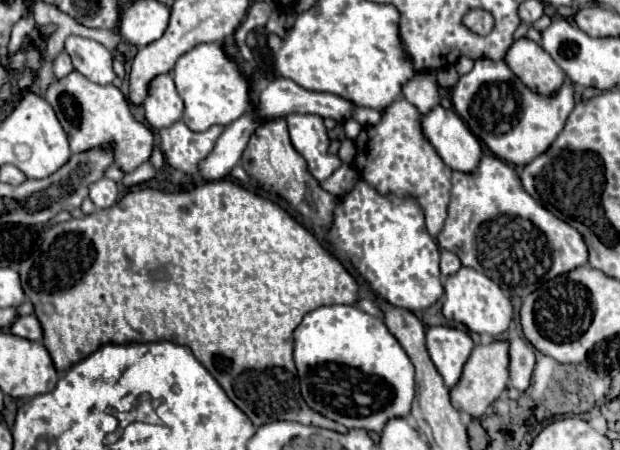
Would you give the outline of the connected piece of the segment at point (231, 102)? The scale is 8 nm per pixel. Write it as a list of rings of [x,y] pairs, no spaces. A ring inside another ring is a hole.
[[[208,42],[198,44],[196,48],[180,56],[172,70],[172,76],[184,102],[182,122],[186,122],[186,126],[190,126],[190,130],[194,132],[204,132],[214,124],[228,126],[250,110],[250,90],[264,76],[264,70],[256,68],[252,76],[244,76],[240,66],[234,62],[234,58],[226,54],[222,44]]]

